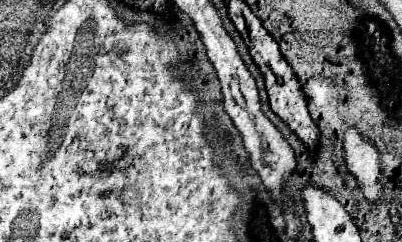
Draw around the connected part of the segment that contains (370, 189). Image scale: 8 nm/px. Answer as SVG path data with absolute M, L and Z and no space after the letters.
M347 128L345 132L345 158L349 172L357 178L363 194L369 202L379 202L383 188L379 184L379 152L365 140L357 128Z

